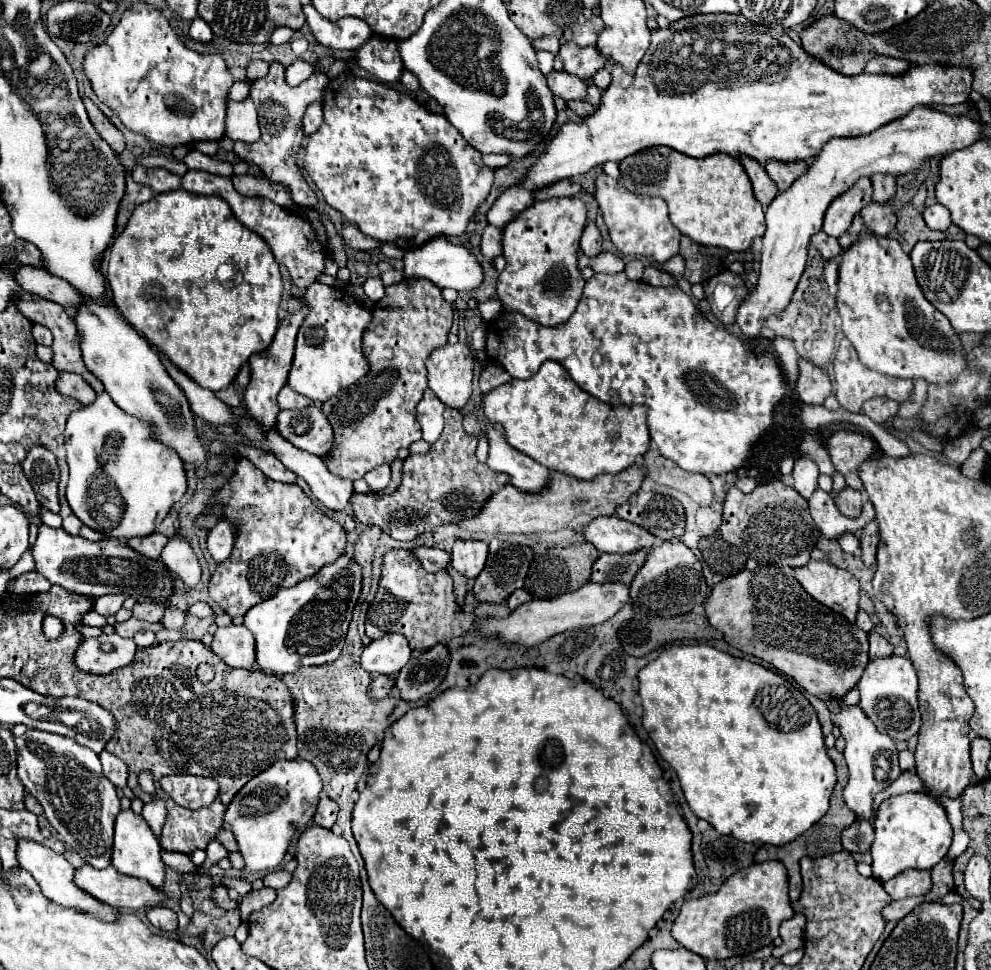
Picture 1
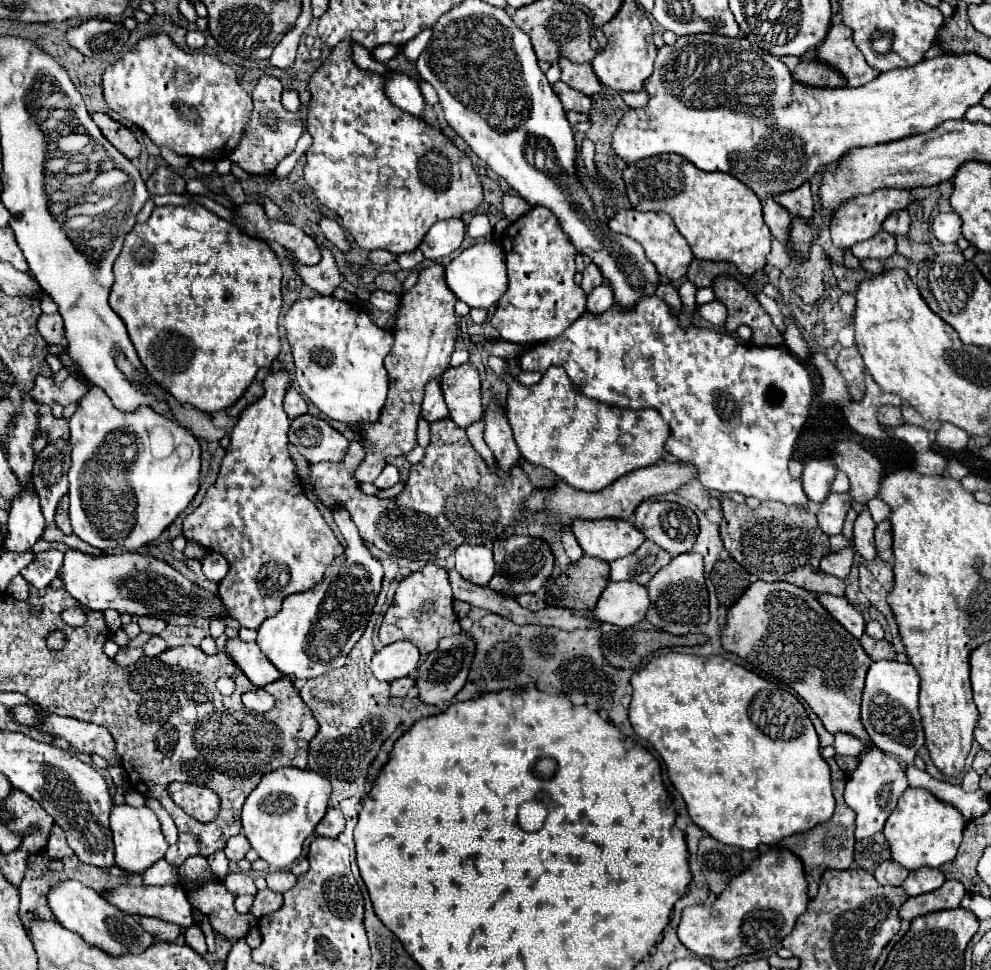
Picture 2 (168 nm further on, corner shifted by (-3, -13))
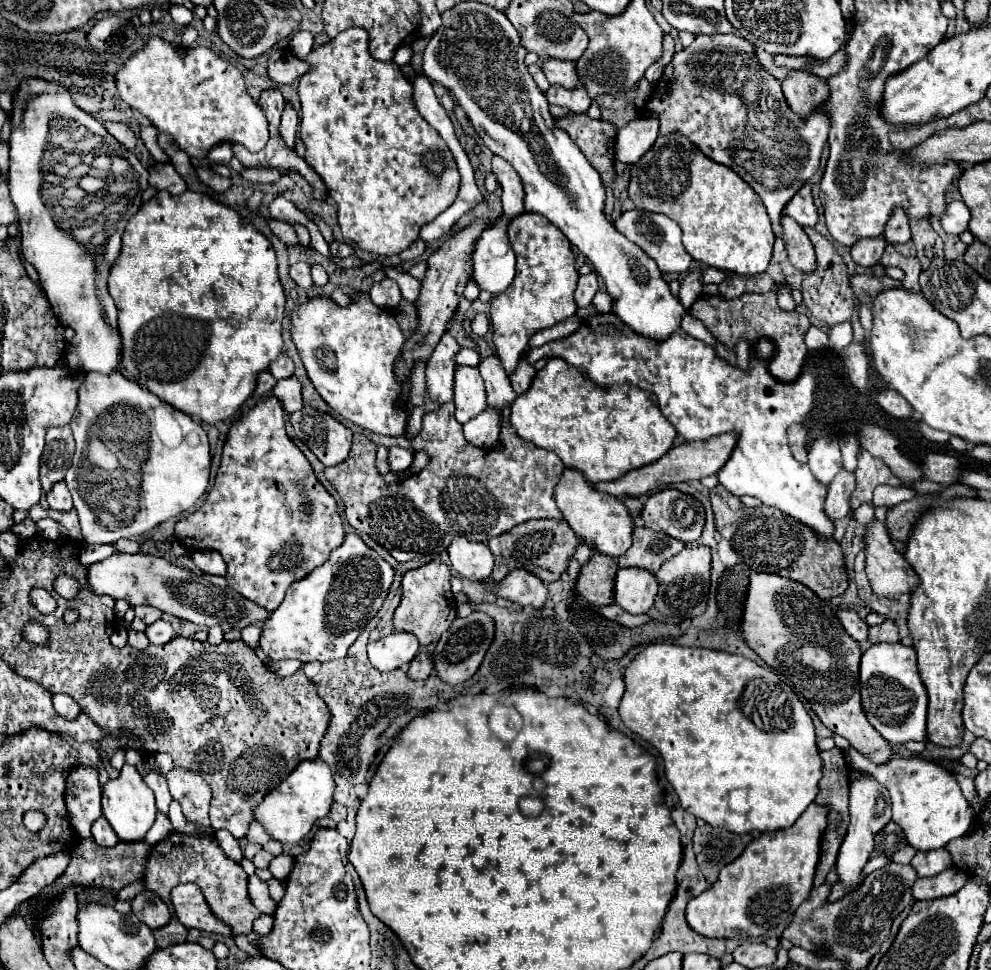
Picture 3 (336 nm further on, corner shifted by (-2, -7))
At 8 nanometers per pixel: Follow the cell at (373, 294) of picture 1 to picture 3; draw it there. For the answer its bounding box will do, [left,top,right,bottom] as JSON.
[370,279,402,309]

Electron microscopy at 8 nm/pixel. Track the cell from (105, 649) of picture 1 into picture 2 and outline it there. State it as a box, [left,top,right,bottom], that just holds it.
[113,647,143,667]

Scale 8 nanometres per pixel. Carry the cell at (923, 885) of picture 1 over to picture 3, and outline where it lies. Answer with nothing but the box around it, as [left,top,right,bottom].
[912,847,952,877]

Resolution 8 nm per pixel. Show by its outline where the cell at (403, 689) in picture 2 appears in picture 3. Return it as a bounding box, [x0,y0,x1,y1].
[408,651,434,679]

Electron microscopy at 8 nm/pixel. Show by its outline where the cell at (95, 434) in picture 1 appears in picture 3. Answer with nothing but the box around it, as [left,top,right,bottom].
[64,371,212,545]

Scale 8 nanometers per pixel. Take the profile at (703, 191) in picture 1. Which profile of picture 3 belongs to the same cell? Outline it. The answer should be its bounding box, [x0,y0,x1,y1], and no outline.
[628,133,774,275]

